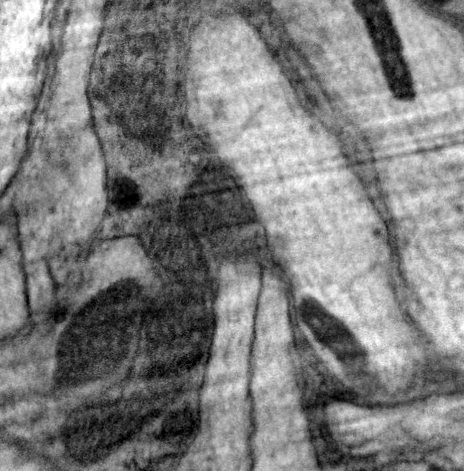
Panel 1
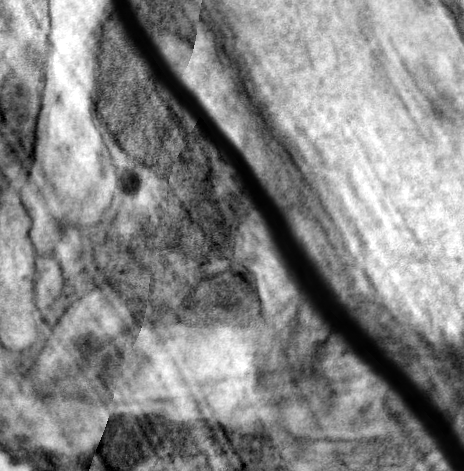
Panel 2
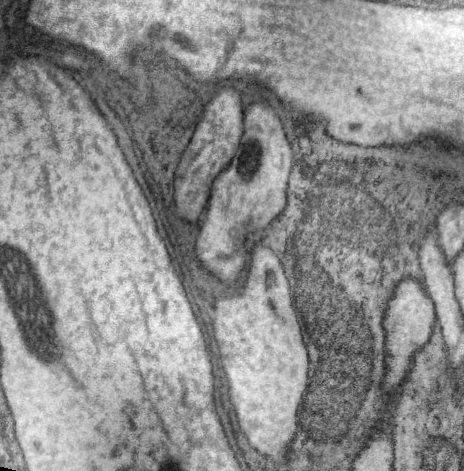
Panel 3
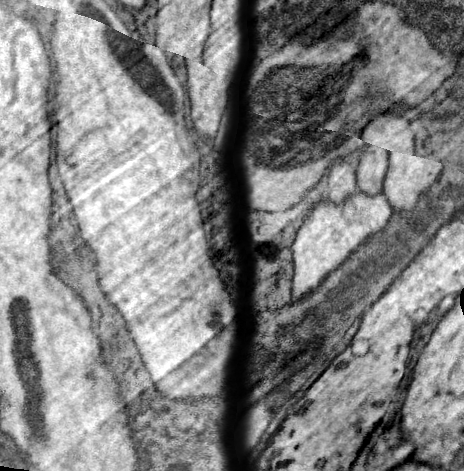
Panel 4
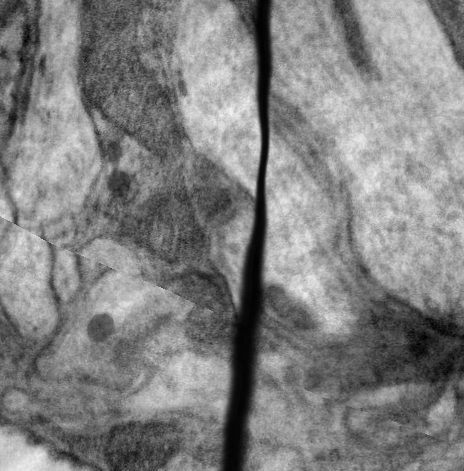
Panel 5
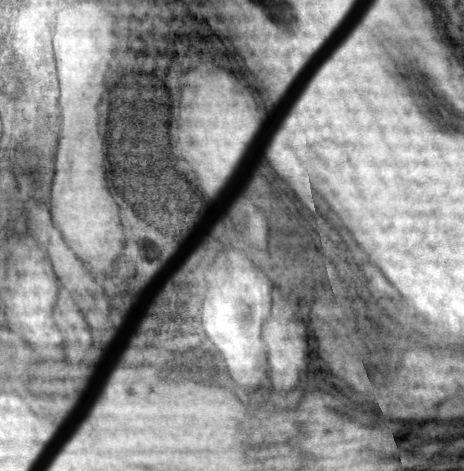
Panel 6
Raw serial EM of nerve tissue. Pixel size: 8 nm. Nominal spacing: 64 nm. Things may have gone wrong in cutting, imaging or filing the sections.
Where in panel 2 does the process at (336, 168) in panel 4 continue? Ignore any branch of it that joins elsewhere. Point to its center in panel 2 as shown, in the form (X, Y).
(77, 254)

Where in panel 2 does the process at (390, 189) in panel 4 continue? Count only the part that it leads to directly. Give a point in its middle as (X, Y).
(6, 270)

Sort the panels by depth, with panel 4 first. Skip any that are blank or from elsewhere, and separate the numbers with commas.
4, 1, 5, 2, 6, 3

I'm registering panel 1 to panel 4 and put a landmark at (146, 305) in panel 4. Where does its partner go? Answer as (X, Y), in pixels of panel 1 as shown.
(286, 110)

